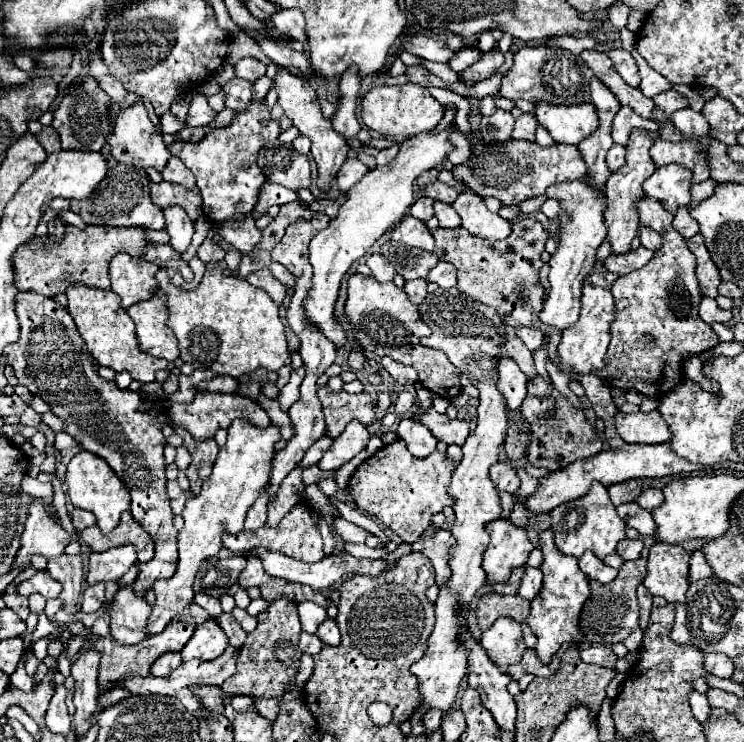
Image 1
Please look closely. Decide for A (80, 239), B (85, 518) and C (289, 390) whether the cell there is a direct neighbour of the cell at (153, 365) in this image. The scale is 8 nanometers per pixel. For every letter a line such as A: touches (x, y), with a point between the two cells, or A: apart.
A: touches (86, 286)
B: apart
C: apart

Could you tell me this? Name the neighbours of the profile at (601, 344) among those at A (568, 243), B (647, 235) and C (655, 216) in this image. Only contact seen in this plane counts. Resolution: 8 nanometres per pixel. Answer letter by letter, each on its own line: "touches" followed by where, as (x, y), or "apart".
A: touches (580, 303)
B: apart
C: touches (610, 328)

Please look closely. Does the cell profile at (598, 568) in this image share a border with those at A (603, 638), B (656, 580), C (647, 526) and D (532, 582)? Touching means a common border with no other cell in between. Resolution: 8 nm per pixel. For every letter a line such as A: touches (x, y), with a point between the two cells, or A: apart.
A: touches (607, 582)
B: apart
C: apart
D: apart

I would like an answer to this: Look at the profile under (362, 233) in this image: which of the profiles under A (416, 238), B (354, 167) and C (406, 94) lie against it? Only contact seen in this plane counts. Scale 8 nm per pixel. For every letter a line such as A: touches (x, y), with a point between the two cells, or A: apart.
A: touches (398, 222)
B: touches (356, 182)
C: touches (421, 132)

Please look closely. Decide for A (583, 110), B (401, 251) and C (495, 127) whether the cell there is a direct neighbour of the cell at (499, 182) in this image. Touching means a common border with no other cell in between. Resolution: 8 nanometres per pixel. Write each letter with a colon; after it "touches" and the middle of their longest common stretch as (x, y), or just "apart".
A: touches (566, 143)
B: apart
C: touches (493, 142)

